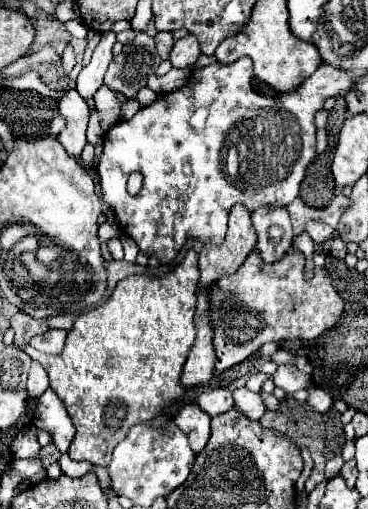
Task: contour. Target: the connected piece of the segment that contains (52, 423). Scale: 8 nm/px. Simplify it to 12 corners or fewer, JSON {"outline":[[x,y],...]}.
{"outline":[[51,388],[39,398],[35,426],[59,452],[69,450],[75,426]]}

